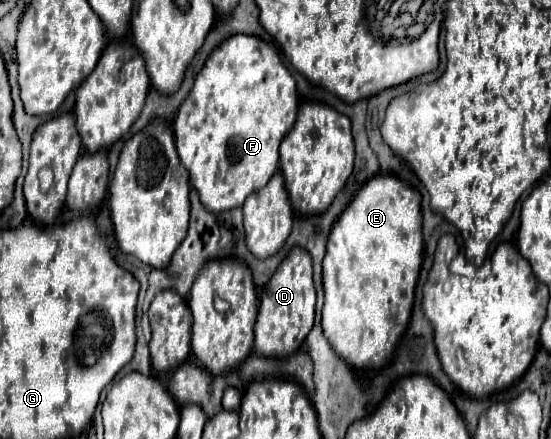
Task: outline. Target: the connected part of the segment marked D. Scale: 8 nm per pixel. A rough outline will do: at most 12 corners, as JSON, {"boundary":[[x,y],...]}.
{"boundary":[[294,247],[262,289],[254,351],[292,355],[312,329],[312,257]]}

